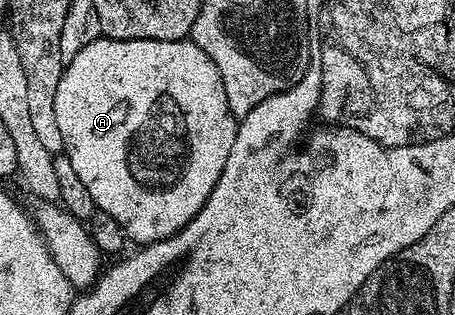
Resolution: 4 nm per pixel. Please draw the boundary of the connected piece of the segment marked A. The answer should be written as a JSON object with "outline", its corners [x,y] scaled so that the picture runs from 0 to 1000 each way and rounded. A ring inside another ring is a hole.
{"outline":[[[220,114],[207,137],[189,137],[163,187],[154,187],[141,213],[136,251],[127,251],[127,289],[119,298],[119,378],[127,390],[127,416],[136,416],[141,457],[138,495],[154,505],[171,568],[198,606],[198,632],[213,667],[233,683],[251,683],[273,727],[273,749],[284,768],[301,765],[301,781],[314,784],[380,752],[462,632],[462,606],[470,606],[470,581],[488,556],[488,530],[497,530],[497,502],[505,495],[505,467],[514,467],[514,429],[523,375],[510,362],[497,327],[497,289],[488,276],[488,251],[479,238],[479,213],[418,124],[402,130],[262,130],[248,117]]]}

